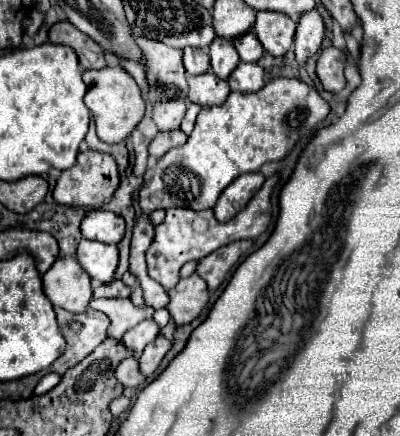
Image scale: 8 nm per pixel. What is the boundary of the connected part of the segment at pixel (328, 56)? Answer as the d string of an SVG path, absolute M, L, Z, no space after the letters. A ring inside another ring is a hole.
M330 46L320 52L316 62L316 76L326 92L336 94L346 86L344 64L346 64L346 54L342 50Z

